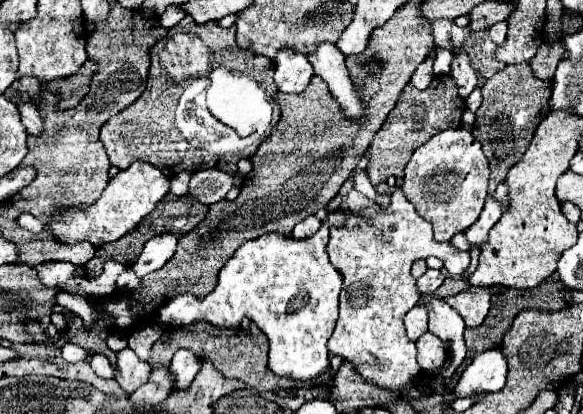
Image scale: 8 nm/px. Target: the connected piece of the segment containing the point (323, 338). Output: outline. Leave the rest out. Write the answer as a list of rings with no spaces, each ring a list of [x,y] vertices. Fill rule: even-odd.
[[[338,209],[329,213],[329,220],[323,222],[321,230],[309,238],[295,240],[269,232],[245,242],[221,268],[213,292],[203,300],[191,294],[171,298],[158,308],[158,323],[186,326],[205,318],[214,326],[230,328],[239,326],[243,316],[247,316],[269,338],[269,370],[295,380],[315,378],[329,366],[327,342],[337,322],[343,282],[341,272],[327,256],[329,228],[343,225],[348,212],[351,211]]]

